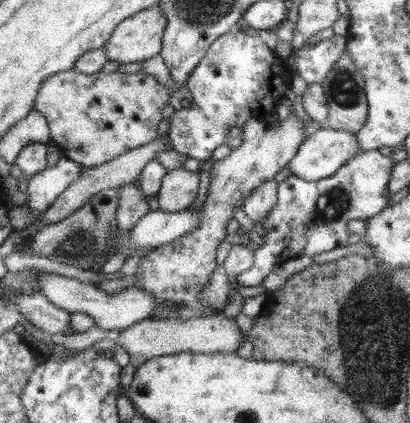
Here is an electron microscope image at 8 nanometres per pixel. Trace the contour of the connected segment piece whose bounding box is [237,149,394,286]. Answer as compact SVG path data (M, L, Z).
M374 149L360 151L332 176L306 181L291 174L278 183L276 206L272 206L272 212L262 222L267 234L262 238L263 244L254 250L252 268L238 274L238 284L260 286L275 266L289 258L303 254L312 257L346 246L350 234L347 224L350 220L366 220L388 207L388 183L393 168L394 160L391 156Z

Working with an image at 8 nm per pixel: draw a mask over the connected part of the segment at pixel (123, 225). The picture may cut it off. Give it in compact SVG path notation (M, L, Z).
M139 182L120 188L121 200L116 216L117 229L131 231L150 213L150 204L144 197L145 193Z

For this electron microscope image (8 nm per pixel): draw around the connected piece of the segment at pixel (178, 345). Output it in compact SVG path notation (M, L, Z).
M214 314L192 320L143 320L134 326L124 329L118 344L126 348L137 368L152 358L175 355L186 351L194 353L232 353L244 342L244 332L236 326L236 319L226 314Z

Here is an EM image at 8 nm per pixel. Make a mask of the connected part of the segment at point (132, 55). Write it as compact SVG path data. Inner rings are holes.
M153 6L120 23L103 50L108 61L143 64L163 53L167 28L168 16L164 14L162 6Z

